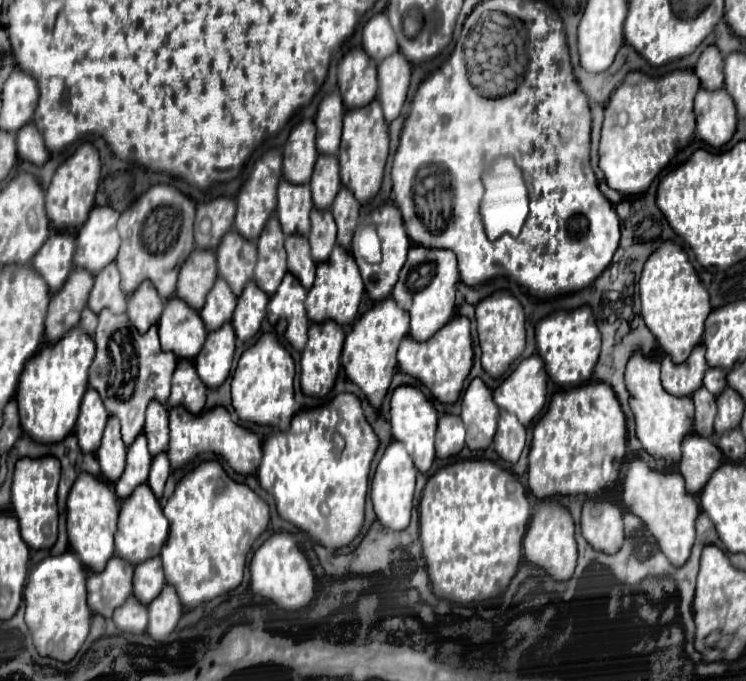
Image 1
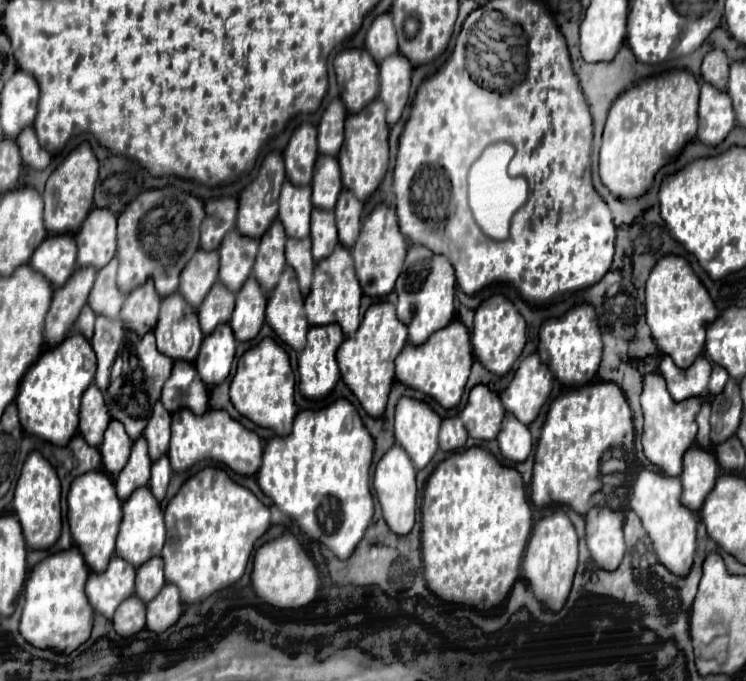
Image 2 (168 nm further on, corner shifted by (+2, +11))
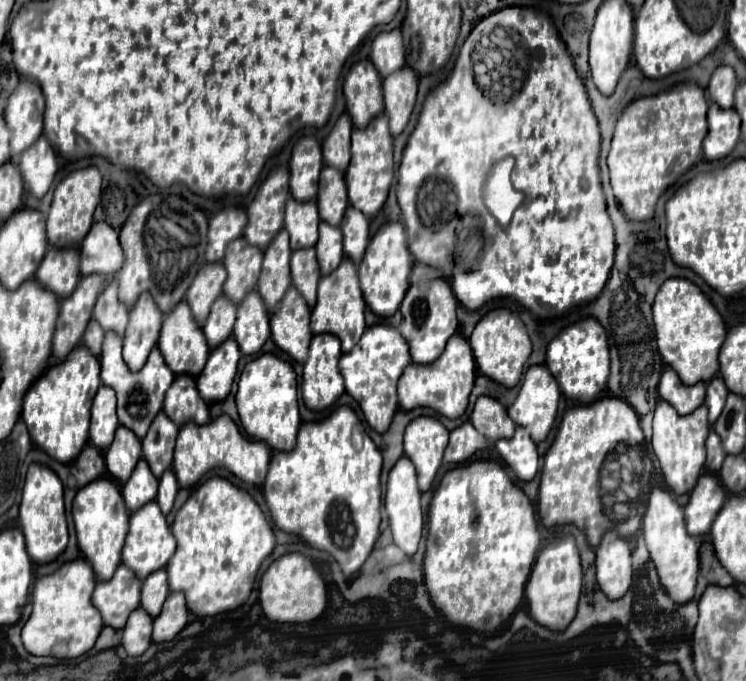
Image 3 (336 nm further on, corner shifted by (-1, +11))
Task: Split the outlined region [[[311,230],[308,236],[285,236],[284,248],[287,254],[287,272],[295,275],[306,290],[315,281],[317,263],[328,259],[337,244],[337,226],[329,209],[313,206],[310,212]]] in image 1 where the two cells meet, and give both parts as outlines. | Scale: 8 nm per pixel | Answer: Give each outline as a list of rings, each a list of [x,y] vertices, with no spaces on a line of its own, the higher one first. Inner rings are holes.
[[[313,206],[310,212],[311,230],[309,239],[311,254],[315,263],[328,259],[337,244],[337,226],[329,209]]]
[[[287,235],[284,248],[287,254],[287,272],[295,275],[299,283],[310,290],[315,281],[317,263],[312,257],[309,239],[305,235]]]

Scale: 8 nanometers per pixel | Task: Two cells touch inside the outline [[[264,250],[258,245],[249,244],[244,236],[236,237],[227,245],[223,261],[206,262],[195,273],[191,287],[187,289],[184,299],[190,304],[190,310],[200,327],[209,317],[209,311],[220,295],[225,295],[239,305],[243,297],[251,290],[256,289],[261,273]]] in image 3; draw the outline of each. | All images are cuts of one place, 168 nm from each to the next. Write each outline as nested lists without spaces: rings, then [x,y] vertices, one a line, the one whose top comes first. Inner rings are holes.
[[[244,236],[232,240],[222,261],[227,271],[222,295],[239,305],[248,292],[256,289],[263,258],[264,250],[258,245],[249,244]]]
[[[222,261],[206,262],[195,273],[195,279],[187,289],[184,299],[190,304],[190,310],[200,327],[209,317],[215,300],[222,295],[225,279],[227,271]]]

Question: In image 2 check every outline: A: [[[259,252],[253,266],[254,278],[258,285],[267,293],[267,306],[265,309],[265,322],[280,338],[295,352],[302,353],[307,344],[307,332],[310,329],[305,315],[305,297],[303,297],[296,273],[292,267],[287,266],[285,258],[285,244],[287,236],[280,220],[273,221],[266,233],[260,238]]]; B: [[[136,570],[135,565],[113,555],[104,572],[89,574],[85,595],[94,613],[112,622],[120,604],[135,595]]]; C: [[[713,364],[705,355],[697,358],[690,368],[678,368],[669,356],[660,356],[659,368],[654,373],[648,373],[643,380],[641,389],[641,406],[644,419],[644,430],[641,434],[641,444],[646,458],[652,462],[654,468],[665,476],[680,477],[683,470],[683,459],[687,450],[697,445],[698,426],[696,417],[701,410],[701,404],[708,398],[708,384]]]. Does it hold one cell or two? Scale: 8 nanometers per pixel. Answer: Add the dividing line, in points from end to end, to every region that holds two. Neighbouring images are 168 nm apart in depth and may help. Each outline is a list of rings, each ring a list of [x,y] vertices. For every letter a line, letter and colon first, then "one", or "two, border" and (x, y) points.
A: two, border (287, 267), (279, 275), (277, 283), (267, 293)
B: one
C: two, border (657, 370), (666, 384), (667, 391), (675, 400), (686, 399), (689, 396), (704, 398)

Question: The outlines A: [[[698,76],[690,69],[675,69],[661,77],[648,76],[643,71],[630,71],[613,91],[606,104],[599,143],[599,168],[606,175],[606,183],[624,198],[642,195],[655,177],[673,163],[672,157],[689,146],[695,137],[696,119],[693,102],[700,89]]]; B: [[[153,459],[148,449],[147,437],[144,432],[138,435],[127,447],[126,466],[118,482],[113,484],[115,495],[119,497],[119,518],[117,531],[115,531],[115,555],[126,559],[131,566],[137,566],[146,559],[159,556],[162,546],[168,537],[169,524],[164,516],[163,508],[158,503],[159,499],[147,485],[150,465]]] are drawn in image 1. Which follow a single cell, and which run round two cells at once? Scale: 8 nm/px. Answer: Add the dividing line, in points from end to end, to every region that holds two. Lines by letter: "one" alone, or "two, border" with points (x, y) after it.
A: one
B: two, border (146, 483), (143, 482), (136, 486), (126, 498), (120, 501)

